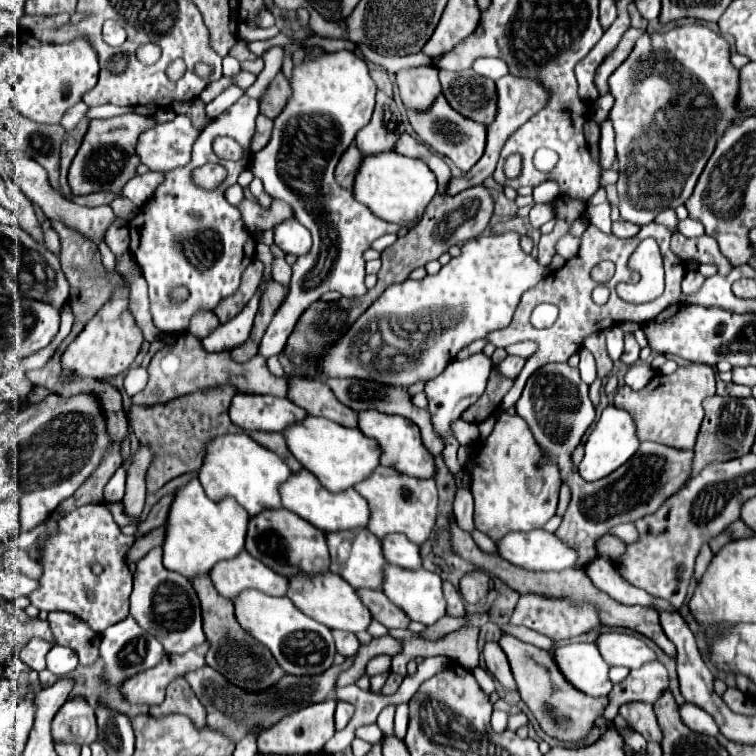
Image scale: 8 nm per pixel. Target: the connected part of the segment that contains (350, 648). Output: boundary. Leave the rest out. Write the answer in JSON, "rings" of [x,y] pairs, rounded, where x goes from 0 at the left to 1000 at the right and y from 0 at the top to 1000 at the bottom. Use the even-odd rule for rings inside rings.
{"rings":[[[440,833],[438,836],[443,841],[443,852],[446,852],[446,862],[454,868],[470,868],[475,860],[475,847],[470,844],[470,839],[464,836],[454,836],[454,833]]]}

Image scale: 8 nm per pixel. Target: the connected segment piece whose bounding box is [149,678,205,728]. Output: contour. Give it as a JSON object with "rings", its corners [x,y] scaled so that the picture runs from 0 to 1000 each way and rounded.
{"rings":[[[231,897],[221,907],[221,918],[218,918],[216,931],[200,934],[197,942],[205,944],[205,947],[237,942],[237,944],[250,947],[261,963],[269,963],[271,960],[271,937],[261,926],[261,921],[255,918],[255,913],[253,913],[253,907],[247,905],[245,897]]]}

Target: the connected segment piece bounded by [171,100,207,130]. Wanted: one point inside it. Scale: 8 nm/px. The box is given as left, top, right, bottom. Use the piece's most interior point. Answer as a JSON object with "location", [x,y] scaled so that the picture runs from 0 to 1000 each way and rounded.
{"location":[259,144]}

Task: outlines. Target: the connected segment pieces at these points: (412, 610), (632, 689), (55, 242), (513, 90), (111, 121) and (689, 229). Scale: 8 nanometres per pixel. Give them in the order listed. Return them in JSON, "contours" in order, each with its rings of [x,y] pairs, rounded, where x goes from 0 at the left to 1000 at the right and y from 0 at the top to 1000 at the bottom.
{"contours":[[[[515,746],[512,757],[507,757],[507,778],[504,780],[546,823],[557,823],[557,825],[567,828],[567,825],[575,825],[583,815],[589,815],[589,791],[586,791],[586,780],[583,780],[583,765],[575,757],[567,757],[562,751],[536,754],[536,751]]],[[[856,876],[851,884],[835,886],[832,894],[813,905],[811,913],[806,915],[806,934],[798,942],[800,952],[811,952],[819,942],[821,931],[829,929],[858,929],[864,931],[877,913],[882,913],[885,897],[882,886],[874,876]]],[[[65,291],[54,294],[54,304],[57,304],[57,310],[60,310],[60,325],[62,325],[67,333],[78,336],[78,315],[75,315],[75,307],[67,302],[67,294],[65,294]]],[[[665,101],[657,108],[657,124],[660,124],[660,146],[657,146],[657,156],[652,164],[647,164],[647,175],[644,175],[644,196],[642,204],[636,206],[636,212],[623,222],[623,228],[612,235],[597,235],[594,246],[591,246],[591,259],[599,259],[620,246],[634,246],[639,243],[642,235],[647,235],[655,225],[655,217],[660,212],[660,201],[665,196],[665,190],[671,188],[671,183],[679,177],[679,172],[684,172],[689,164],[694,164],[705,151],[710,151],[716,143],[721,143],[724,138],[724,119],[716,111],[708,111],[708,106],[692,106],[684,101]]],[[[163,151],[136,159],[118,159],[115,177],[110,180],[110,188],[91,220],[91,246],[94,254],[102,259],[120,257],[120,254],[160,254],[165,241],[176,233],[181,233],[179,222],[184,220],[184,209],[179,204],[179,190],[187,175],[202,169],[205,161],[200,153],[181,153],[181,151]]],[[[914,288],[901,291],[898,299],[896,299],[896,307],[901,307],[906,315],[925,315],[925,312],[933,310],[930,296],[925,296],[922,291],[914,291]]]]}

